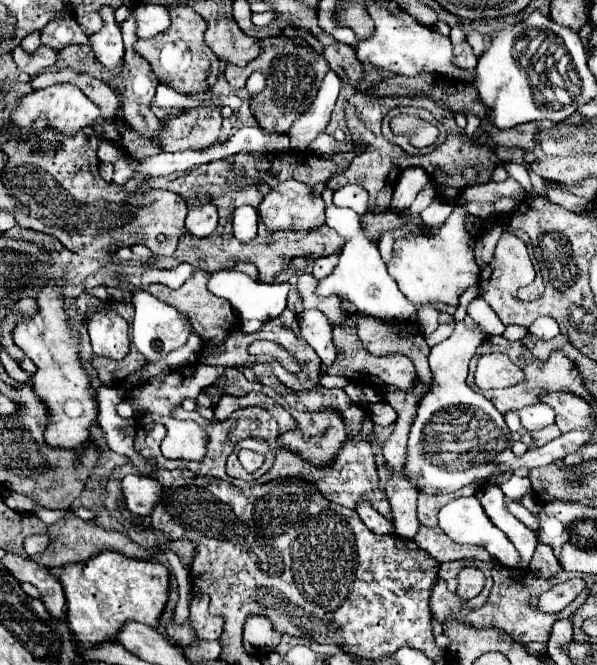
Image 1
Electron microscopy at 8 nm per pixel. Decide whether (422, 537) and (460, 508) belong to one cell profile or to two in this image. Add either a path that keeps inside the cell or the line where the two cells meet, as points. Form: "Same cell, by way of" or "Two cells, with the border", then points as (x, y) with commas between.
Two cells, with the border (438, 526), (445, 532), (445, 535), (448, 535), (451, 539), (453, 539), (455, 543), (466, 544), (468, 546), (484, 547), (492, 555), (492, 558)

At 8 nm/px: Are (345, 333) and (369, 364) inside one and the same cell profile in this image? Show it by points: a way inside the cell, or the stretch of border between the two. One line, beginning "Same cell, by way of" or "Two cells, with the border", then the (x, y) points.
Same cell, by way of (349, 357)

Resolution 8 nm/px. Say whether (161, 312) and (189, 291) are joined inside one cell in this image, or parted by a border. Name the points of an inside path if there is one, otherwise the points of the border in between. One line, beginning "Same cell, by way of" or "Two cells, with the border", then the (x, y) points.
Two cells, with the border (143, 290), (153, 295), (153, 297), (160, 299), (163, 303), (168, 303), (179, 311), (189, 314), (198, 331)

